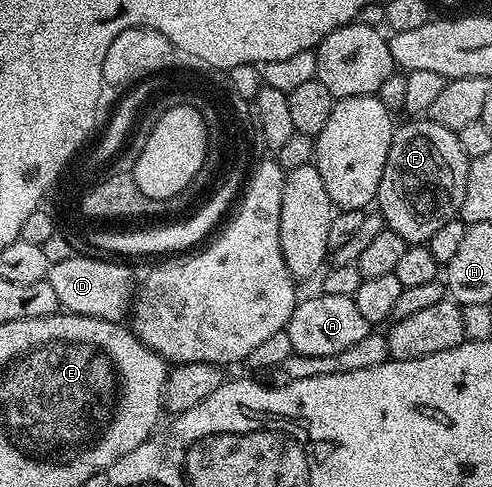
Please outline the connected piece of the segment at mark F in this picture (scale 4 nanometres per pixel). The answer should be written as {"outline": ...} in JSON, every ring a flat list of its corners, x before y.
{"outline":[[415,117,402,127,396,126,395,136,391,138,389,145,389,157,385,161,385,173,381,173,381,185,377,196,377,211,382,215,386,230,397,233,397,237,401,237,408,245,423,245,433,237,433,233,437,233,437,229,441,229,441,225,445,225,448,221,456,218,461,209,461,201,465,201,465,181,469,177,469,160,465,149,461,149,461,141,458,134,449,129,445,129,445,125,437,125,437,121,426,117]]}

